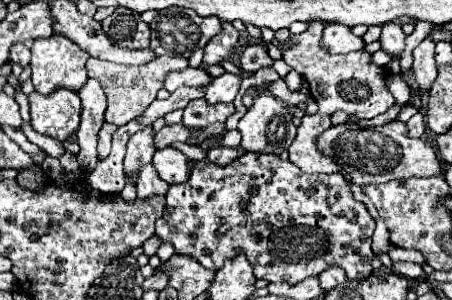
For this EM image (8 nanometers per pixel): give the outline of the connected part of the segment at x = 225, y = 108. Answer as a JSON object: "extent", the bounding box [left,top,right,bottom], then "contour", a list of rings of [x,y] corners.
{"extent":[183,98,235,140],"contour":[[[203,98],[193,100],[183,110],[183,124],[193,130],[191,138],[195,140],[201,130],[205,130],[211,124],[225,122],[231,114],[235,114],[235,104],[207,104]]]}

